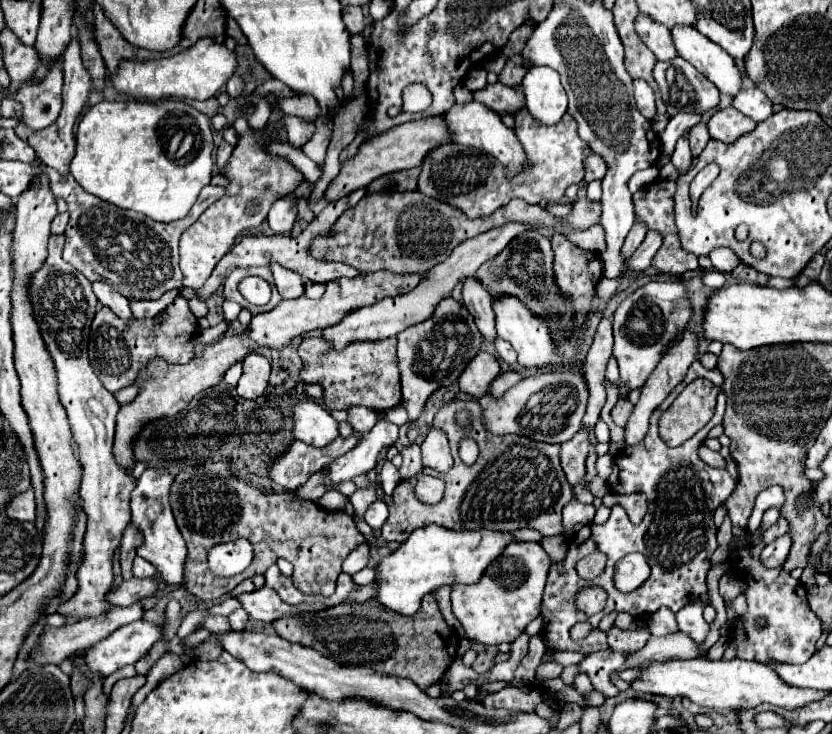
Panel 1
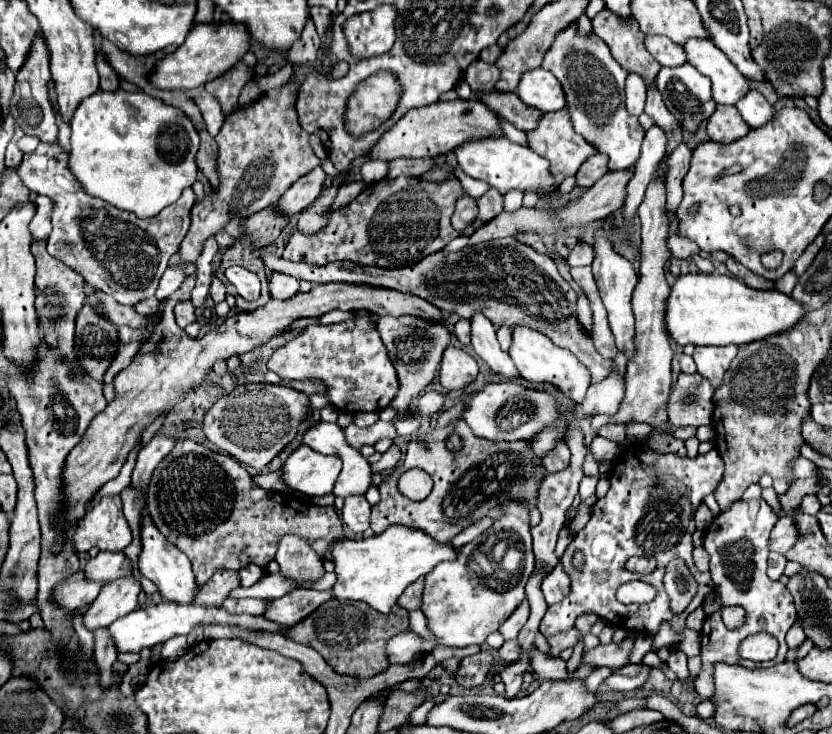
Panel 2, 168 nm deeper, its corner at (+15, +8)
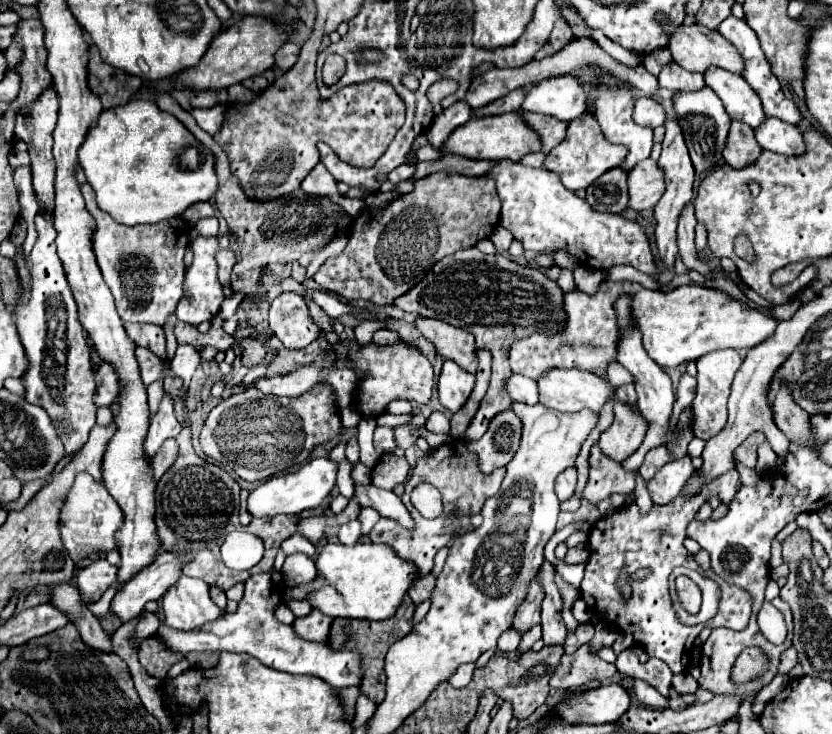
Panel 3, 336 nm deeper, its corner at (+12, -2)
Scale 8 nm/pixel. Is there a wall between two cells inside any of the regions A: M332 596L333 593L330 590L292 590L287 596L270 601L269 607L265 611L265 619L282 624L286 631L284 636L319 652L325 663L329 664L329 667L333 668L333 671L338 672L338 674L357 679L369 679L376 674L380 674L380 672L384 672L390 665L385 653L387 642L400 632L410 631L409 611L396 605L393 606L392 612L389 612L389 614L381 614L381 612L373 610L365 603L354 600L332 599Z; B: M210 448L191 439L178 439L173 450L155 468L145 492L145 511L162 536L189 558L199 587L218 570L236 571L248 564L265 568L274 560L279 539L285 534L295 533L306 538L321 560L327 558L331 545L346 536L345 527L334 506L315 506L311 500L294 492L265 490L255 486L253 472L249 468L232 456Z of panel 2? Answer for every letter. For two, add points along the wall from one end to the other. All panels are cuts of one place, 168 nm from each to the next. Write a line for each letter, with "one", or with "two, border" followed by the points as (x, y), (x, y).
A: two, border (331, 599), (325, 601), (298, 623), (284, 628)
B: one

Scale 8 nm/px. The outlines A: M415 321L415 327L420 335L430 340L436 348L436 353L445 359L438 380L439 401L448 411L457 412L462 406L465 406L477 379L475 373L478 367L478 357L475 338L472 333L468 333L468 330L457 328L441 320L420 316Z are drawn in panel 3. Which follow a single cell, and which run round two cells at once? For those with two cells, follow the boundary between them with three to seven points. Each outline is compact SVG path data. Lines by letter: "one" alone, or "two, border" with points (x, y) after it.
A: two, border (445, 359), (451, 359), (469, 372), (474, 373)

